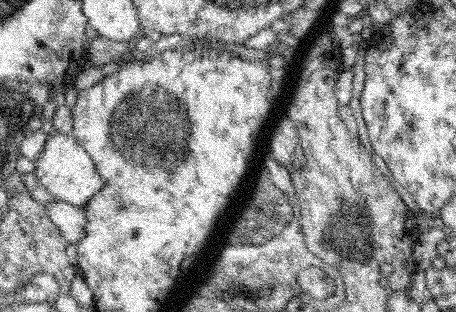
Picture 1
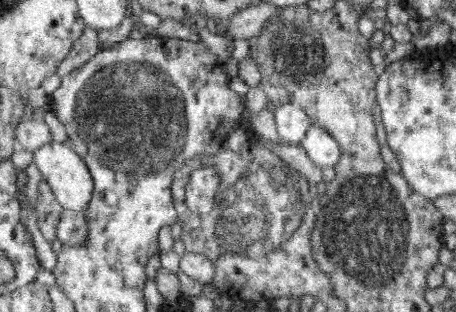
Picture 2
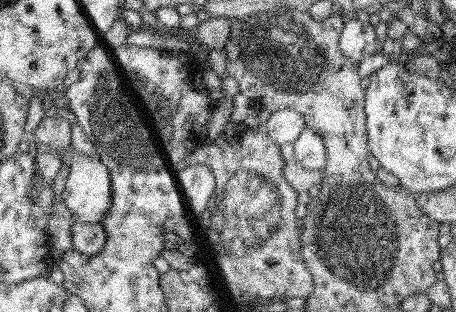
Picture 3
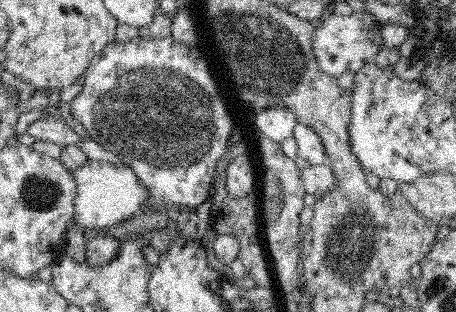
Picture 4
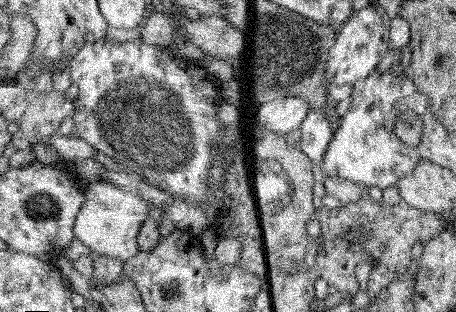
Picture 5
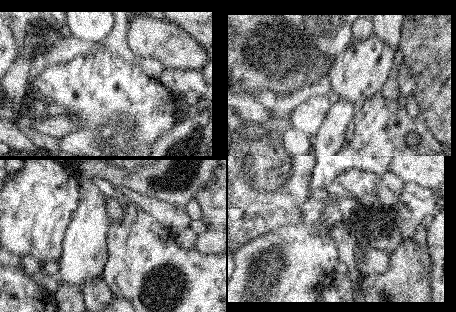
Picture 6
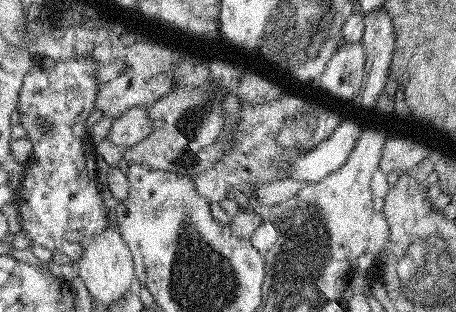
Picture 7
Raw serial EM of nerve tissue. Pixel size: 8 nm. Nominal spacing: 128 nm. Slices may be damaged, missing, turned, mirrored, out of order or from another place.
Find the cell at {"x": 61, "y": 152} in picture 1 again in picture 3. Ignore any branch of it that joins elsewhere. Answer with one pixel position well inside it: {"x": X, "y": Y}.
{"x": 89, "y": 191}

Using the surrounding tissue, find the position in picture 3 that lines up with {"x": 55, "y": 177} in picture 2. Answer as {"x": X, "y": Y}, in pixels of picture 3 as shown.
{"x": 66, "y": 172}

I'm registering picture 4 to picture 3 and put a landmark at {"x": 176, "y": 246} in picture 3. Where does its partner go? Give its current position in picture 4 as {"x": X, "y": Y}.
{"x": 177, "y": 245}

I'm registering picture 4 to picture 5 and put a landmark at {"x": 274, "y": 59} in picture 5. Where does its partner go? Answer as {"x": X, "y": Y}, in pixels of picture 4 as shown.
{"x": 250, "y": 56}

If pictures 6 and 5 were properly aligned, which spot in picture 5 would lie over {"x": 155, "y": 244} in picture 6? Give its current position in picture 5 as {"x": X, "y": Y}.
{"x": 181, "y": 247}

